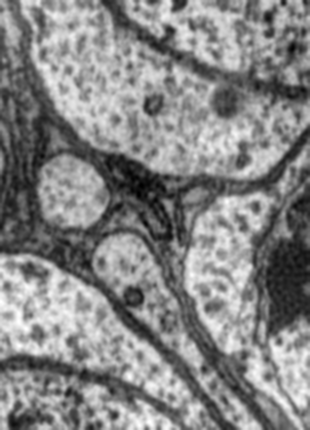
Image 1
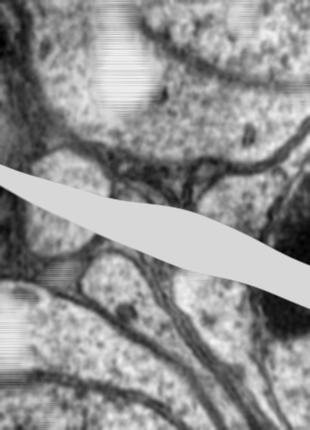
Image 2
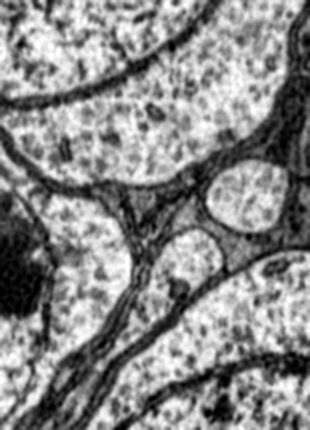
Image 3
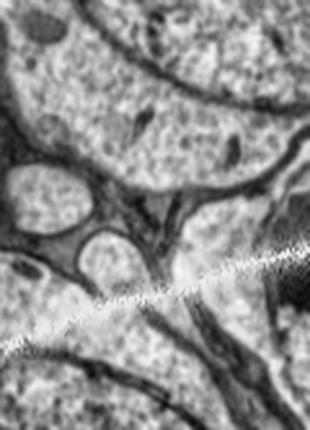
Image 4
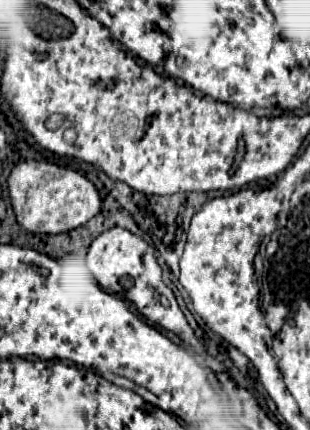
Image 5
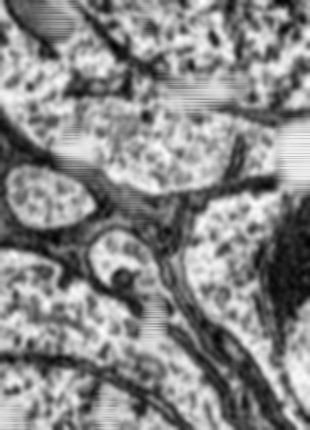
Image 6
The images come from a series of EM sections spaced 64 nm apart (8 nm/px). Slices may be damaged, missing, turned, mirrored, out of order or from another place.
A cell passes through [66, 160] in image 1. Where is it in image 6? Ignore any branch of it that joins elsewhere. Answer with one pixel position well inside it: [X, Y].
[43, 199]

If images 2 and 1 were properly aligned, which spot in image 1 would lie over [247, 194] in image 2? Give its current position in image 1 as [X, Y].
[240, 216]

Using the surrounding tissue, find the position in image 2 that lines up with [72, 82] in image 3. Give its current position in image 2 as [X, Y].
[240, 72]

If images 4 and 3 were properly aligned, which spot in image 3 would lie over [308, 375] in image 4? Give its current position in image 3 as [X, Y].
[10, 377]

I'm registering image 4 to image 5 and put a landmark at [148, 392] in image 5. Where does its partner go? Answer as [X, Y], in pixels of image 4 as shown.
[157, 390]

